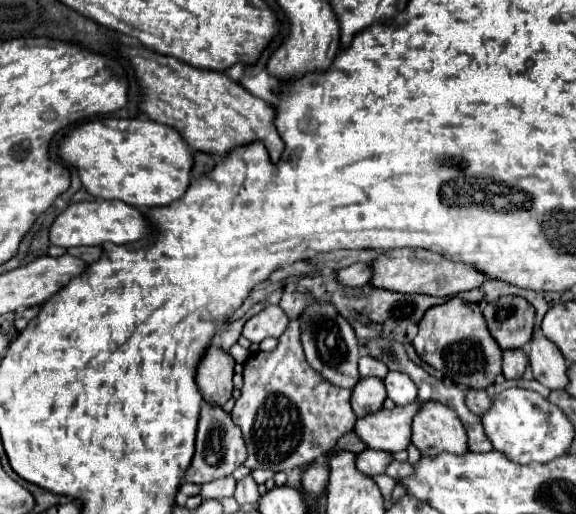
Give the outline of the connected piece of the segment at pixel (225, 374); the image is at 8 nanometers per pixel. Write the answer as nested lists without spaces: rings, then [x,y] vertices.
[[[210,345],[196,367],[196,385],[204,401],[224,405],[232,397],[232,375],[234,359],[220,347]]]

